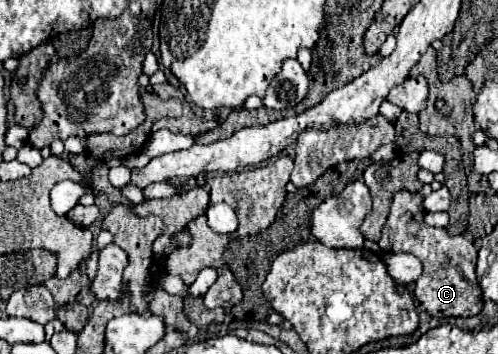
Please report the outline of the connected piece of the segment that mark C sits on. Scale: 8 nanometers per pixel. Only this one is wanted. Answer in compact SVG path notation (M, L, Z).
M400 189L392 195L390 215L382 227L382 237L378 241L384 253L412 253L422 265L422 277L416 281L414 295L420 305L438 319L444 317L474 317L482 311L482 291L476 281L476 257L478 251L474 243L464 237L450 237L446 229L428 227L424 223L424 197L418 191Z

